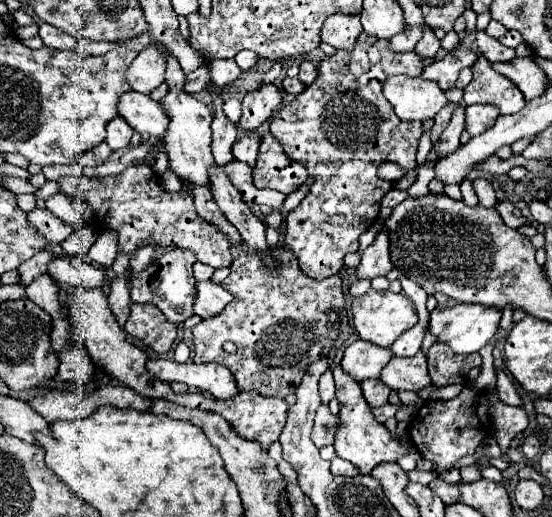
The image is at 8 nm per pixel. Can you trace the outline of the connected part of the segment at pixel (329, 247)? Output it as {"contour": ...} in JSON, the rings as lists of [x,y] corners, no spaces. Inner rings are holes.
{"contour":[[[363,32],[355,50],[337,50],[333,56],[325,56],[319,62],[317,80],[307,86],[305,92],[295,96],[293,102],[283,106],[273,118],[271,134],[281,142],[285,154],[303,164],[307,172],[315,176],[315,184],[307,198],[285,218],[285,246],[295,252],[305,276],[323,280],[331,274],[339,274],[343,270],[345,254],[359,250],[361,232],[373,226],[373,220],[379,216],[381,198],[393,186],[393,182],[377,178],[381,162],[397,162],[405,172],[417,168],[415,152],[423,134],[423,124],[399,120],[381,92],[381,82],[389,75],[421,76],[423,69],[422,59],[415,52],[393,52],[389,40],[375,40]]]}

